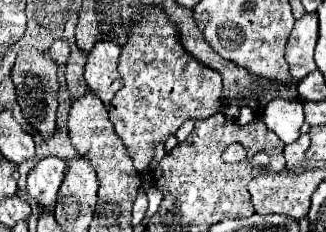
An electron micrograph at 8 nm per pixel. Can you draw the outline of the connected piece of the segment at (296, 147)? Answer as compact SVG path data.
M302 134L296 142L292 142L292 144L286 146L284 154L286 154L288 168L294 168L294 166L298 166L298 164L302 164L302 162L308 160L308 158L306 158L306 150L308 150L308 146L310 146L310 138L308 138L308 134Z

